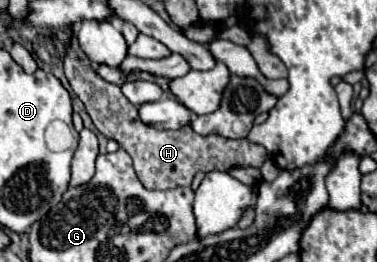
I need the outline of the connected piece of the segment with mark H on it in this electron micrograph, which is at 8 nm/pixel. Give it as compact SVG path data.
M76 39L66 53L64 73L72 91L84 103L94 127L106 139L118 141L120 147L130 153L130 157L134 159L138 179L146 189L182 187L190 185L198 171L208 173L208 171L230 171L232 167L262 167L264 161L268 159L268 151L258 143L250 143L248 139L226 139L222 135L202 137L190 125L178 131L164 131L142 123L142 119L138 119L138 109L122 95L120 87L96 75L92 61L82 53Z

